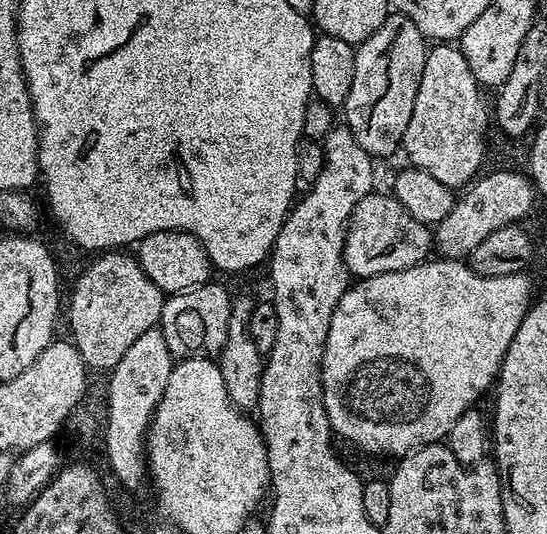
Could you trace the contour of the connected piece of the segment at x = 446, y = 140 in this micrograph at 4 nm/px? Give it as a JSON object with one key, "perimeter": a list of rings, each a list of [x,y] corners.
{"perimeter":[[[442,41],[427,50],[420,89],[416,93],[416,105],[412,105],[412,121],[408,121],[408,129],[402,138],[401,150],[406,151],[410,158],[409,166],[419,167],[424,173],[432,173],[436,181],[451,189],[465,188],[483,170],[482,154],[485,156],[488,151],[488,130],[481,93],[478,78],[472,73],[461,46]]]}

